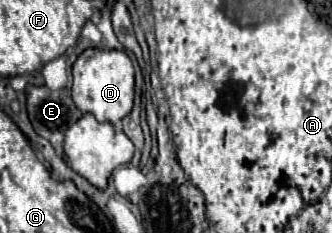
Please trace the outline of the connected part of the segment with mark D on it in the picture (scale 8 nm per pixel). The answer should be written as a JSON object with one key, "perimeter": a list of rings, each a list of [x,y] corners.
{"perimeter":[[[85,49],[73,63],[73,87],[71,95],[81,111],[93,113],[99,121],[115,123],[123,119],[133,107],[133,63],[125,51],[117,49]]]}

